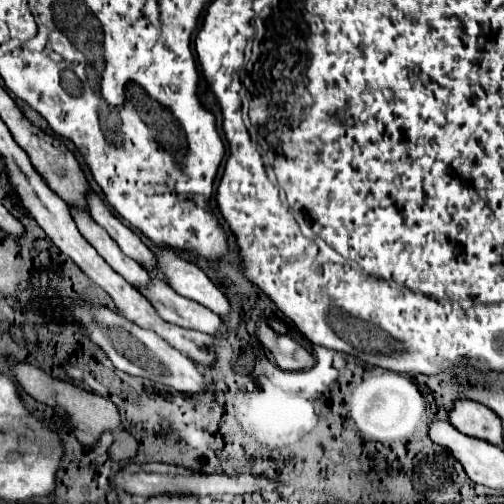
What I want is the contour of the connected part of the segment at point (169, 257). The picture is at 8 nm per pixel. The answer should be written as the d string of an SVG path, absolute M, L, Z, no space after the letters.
M159 249L157 261L163 265L163 269L167 269L167 275L171 275L171 289L175 289L179 295L197 301L219 317L227 317L231 313L227 297L197 265L181 259L177 253L171 253L171 249Z

